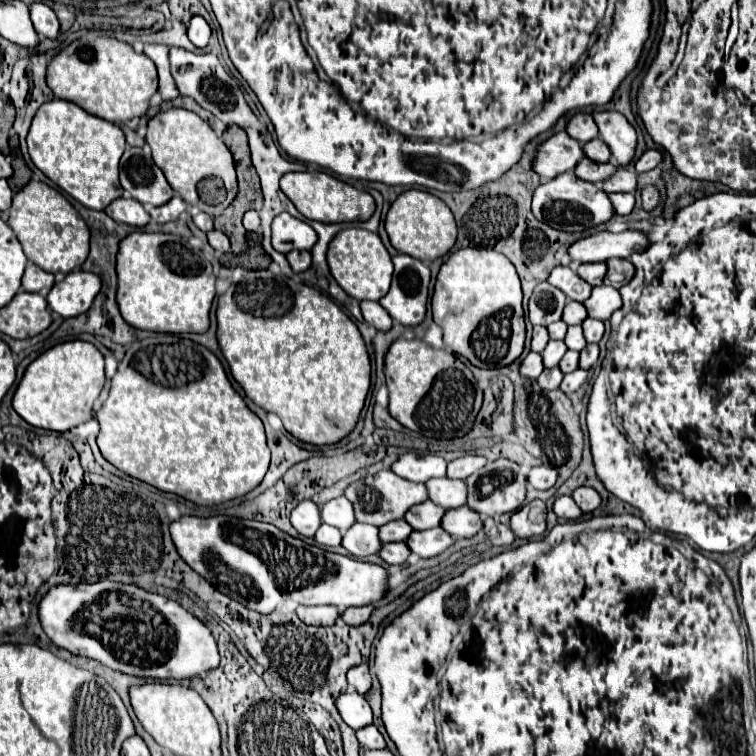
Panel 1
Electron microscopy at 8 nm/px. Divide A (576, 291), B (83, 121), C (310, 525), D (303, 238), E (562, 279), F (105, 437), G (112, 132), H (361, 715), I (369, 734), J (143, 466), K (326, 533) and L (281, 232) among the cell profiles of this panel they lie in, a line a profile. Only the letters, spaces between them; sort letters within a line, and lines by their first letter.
A E
B G
C
D L
F J
H
I
K

